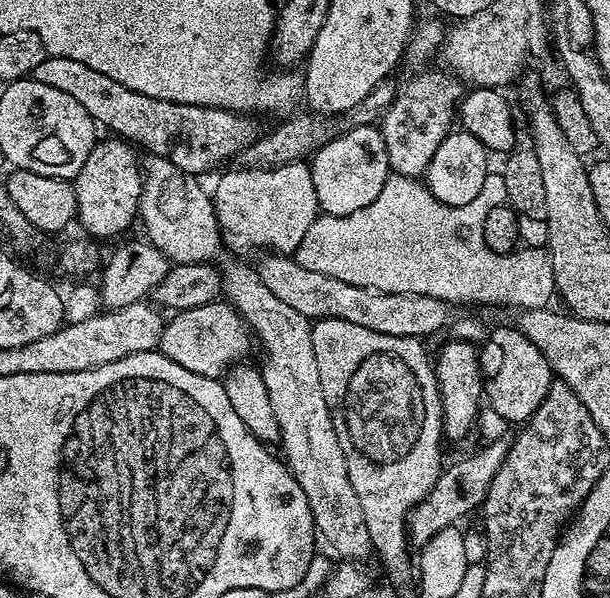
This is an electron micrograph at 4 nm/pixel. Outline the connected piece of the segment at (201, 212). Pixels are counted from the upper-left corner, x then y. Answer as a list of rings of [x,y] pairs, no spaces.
[[[156,156],[146,157],[146,162],[143,162],[143,189],[141,192],[141,204],[139,207],[139,222],[145,225],[144,237],[159,253],[164,254],[169,259],[170,263],[180,264],[182,266],[195,266],[198,264],[209,264],[214,260],[220,259],[222,254],[217,250],[217,244],[221,240],[221,229],[217,227],[217,213],[213,210],[213,199],[208,193],[204,194],[199,187],[196,186],[196,181],[186,180],[177,166],[172,166],[165,158],[158,158]]]

